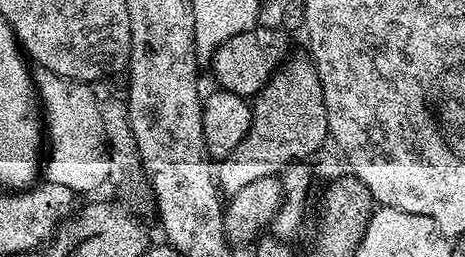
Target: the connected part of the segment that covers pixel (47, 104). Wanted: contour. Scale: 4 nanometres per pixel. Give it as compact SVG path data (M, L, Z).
M34 69L32 76L43 115L43 130L47 135L44 177L55 184L63 184L63 188L71 188L77 196L88 190L100 191L108 180L111 167L103 117L100 116L99 94L93 91L96 89L90 83L59 76L50 70Z

